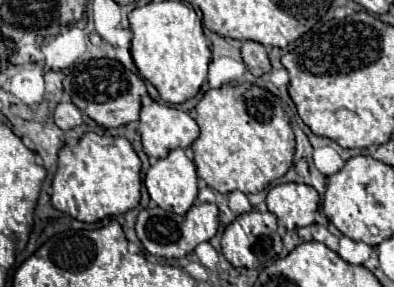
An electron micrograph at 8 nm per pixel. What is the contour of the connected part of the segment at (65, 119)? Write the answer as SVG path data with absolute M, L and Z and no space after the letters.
M61 102L61 104L57 104L57 108L53 112L53 120L61 130L69 130L69 128L81 124L81 112L73 102L67 102L67 104Z

